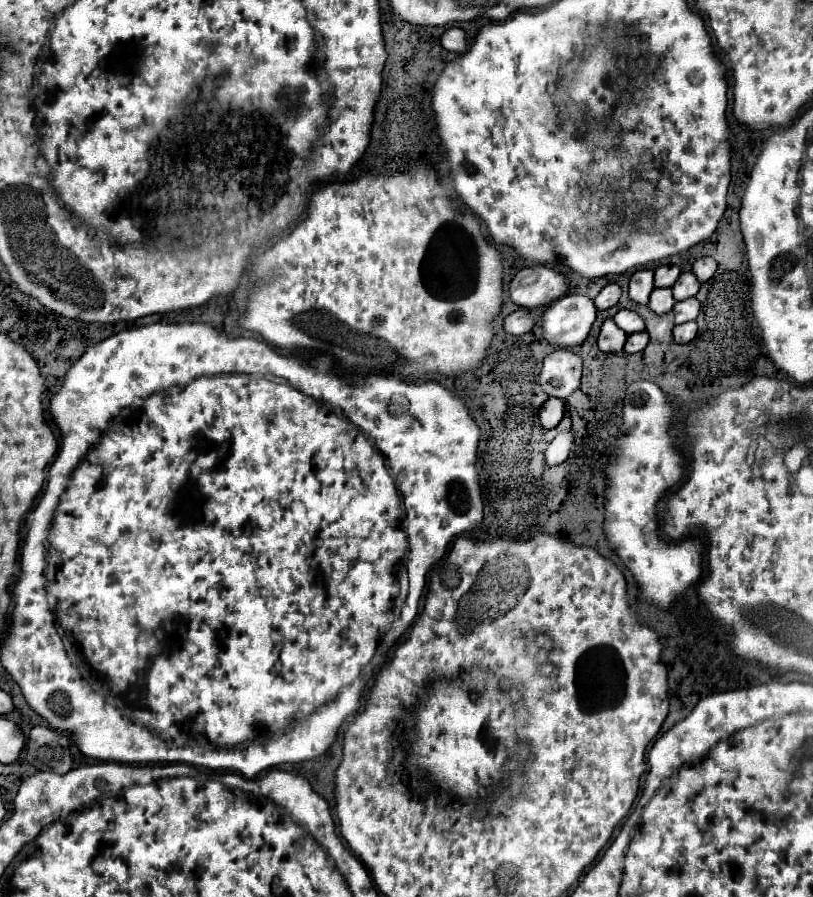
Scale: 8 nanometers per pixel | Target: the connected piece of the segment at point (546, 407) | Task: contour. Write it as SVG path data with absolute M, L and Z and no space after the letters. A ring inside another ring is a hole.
M549 397L549 399L543 403L541 411L539 411L541 425L543 425L545 429L555 427L555 425L563 419L563 411L565 411L565 401L561 401L561 399L557 399L557 397Z

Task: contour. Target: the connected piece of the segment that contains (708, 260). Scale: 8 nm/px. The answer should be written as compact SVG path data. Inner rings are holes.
M699 257L693 263L693 273L697 275L699 281L707 281L713 277L713 273L717 271L717 261L713 257Z

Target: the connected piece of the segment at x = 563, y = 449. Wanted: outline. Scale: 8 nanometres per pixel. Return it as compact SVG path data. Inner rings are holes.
M561 431L547 447L545 451L545 459L549 465L555 465L555 463L563 463L569 453L571 453L571 447L573 447L573 433L571 431Z

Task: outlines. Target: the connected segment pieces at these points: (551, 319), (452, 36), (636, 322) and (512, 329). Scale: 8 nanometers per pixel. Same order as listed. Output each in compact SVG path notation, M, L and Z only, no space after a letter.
M567 295L545 309L541 317L543 335L559 347L573 347L585 341L595 321L597 309L587 295Z
M451 27L445 31L445 35L441 37L441 45L447 49L447 51L453 51L453 53L463 53L465 47L467 47L467 41L465 41L465 33L459 29L459 27Z
M621 309L613 319L619 323L619 327L621 327L627 335L645 329L645 323L643 323L641 315L637 315L637 313L631 311L631 309Z
M517 309L515 313L507 315L503 321L505 331L509 331L511 335L523 335L529 333L535 325L535 317L527 311L527 309Z

